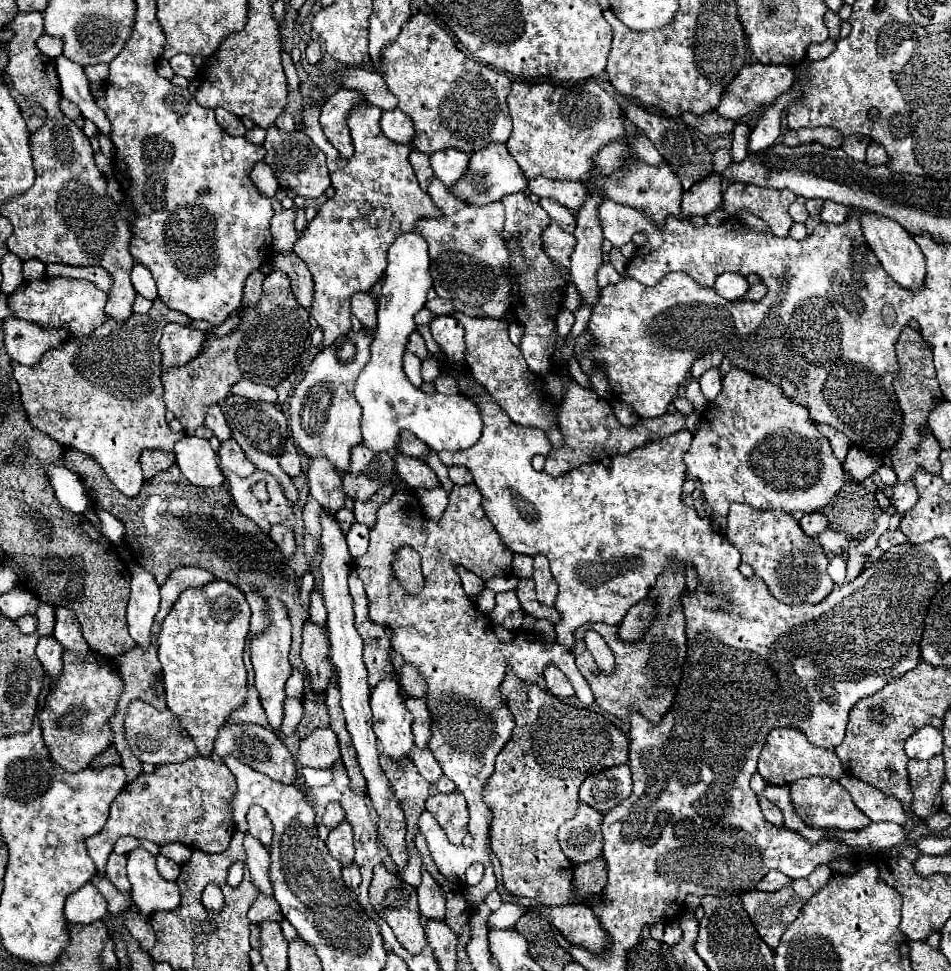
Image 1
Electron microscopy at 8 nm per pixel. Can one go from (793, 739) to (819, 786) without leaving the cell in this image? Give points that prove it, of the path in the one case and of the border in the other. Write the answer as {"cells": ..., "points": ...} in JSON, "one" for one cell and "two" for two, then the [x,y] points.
{"cells":"two","points":[[789,786],[792,783],[799,781],[800,779],[815,776],[827,777],[839,781]]}

